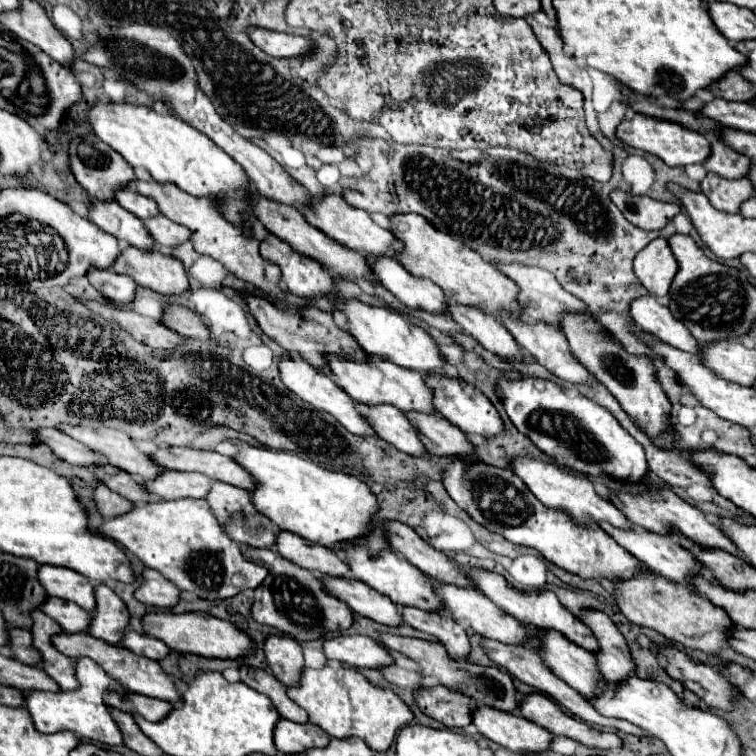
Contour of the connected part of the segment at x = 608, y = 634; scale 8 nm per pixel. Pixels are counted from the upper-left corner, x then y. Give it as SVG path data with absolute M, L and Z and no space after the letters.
M581 609L579 621L593 631L599 643L599 649L593 651L593 655L597 661L597 669L605 677L605 681L621 681L629 677L635 665L631 661L625 639L611 617L597 609Z

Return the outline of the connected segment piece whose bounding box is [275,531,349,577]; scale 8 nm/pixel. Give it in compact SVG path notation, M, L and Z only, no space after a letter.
M277 531L275 549L289 561L305 567L309 571L319 571L327 575L347 575L347 563L331 549L321 547L319 543L309 543L291 531Z

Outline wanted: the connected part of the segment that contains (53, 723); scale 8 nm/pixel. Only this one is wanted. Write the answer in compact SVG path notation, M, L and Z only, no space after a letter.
M89 657L75 659L73 663L75 663L75 677L79 681L79 687L75 691L57 691L57 693L31 691L29 695L25 695L25 707L31 713L35 729L41 733L57 733L57 731L67 729L67 731L73 731L81 739L101 741L103 745L109 745L109 747L121 745L123 743L121 731L111 719L107 705L103 703L103 691L107 689L121 691L123 687L117 681L113 681L109 675L105 675L105 671Z

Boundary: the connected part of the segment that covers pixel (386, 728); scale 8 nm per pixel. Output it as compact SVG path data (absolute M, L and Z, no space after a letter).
M325 665L321 669L305 667L299 685L287 687L287 695L307 711L309 721L319 725L331 737L361 737L373 751L387 751L403 725L413 721L411 709L391 691L371 685L357 669Z

